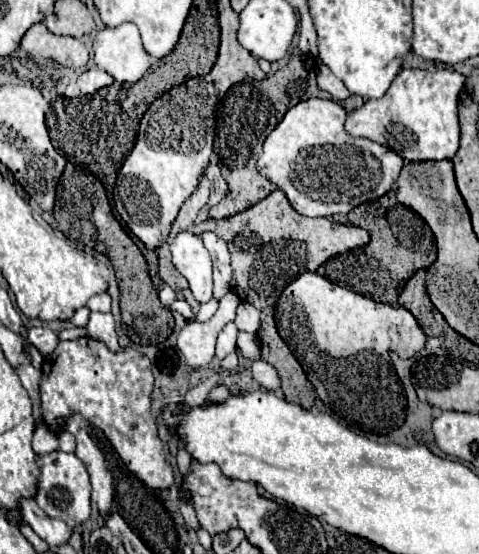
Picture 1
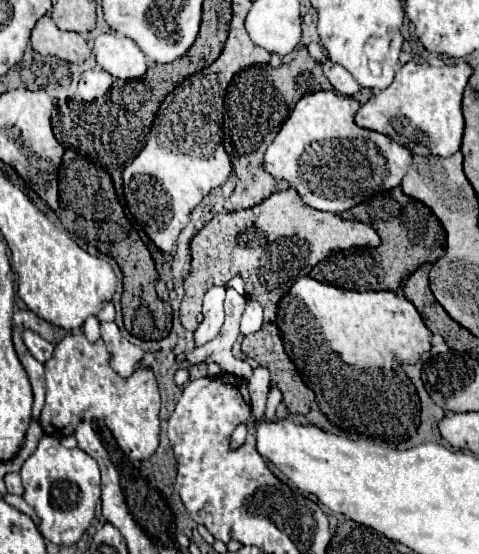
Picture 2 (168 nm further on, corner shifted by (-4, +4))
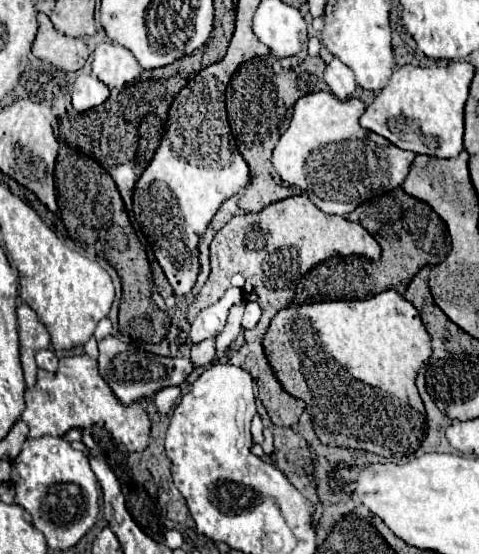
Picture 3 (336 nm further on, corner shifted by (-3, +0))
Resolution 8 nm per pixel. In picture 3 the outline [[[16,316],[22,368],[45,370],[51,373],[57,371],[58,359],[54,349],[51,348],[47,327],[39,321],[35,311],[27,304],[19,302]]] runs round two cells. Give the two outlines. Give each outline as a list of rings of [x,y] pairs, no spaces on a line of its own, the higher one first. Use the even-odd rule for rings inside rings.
[[[19,302],[16,316],[22,368],[38,369],[35,360],[36,351],[52,346],[49,331],[27,304]]]
[[[51,347],[36,351],[35,360],[38,370],[54,373],[54,371],[57,371],[58,369],[57,355]]]

